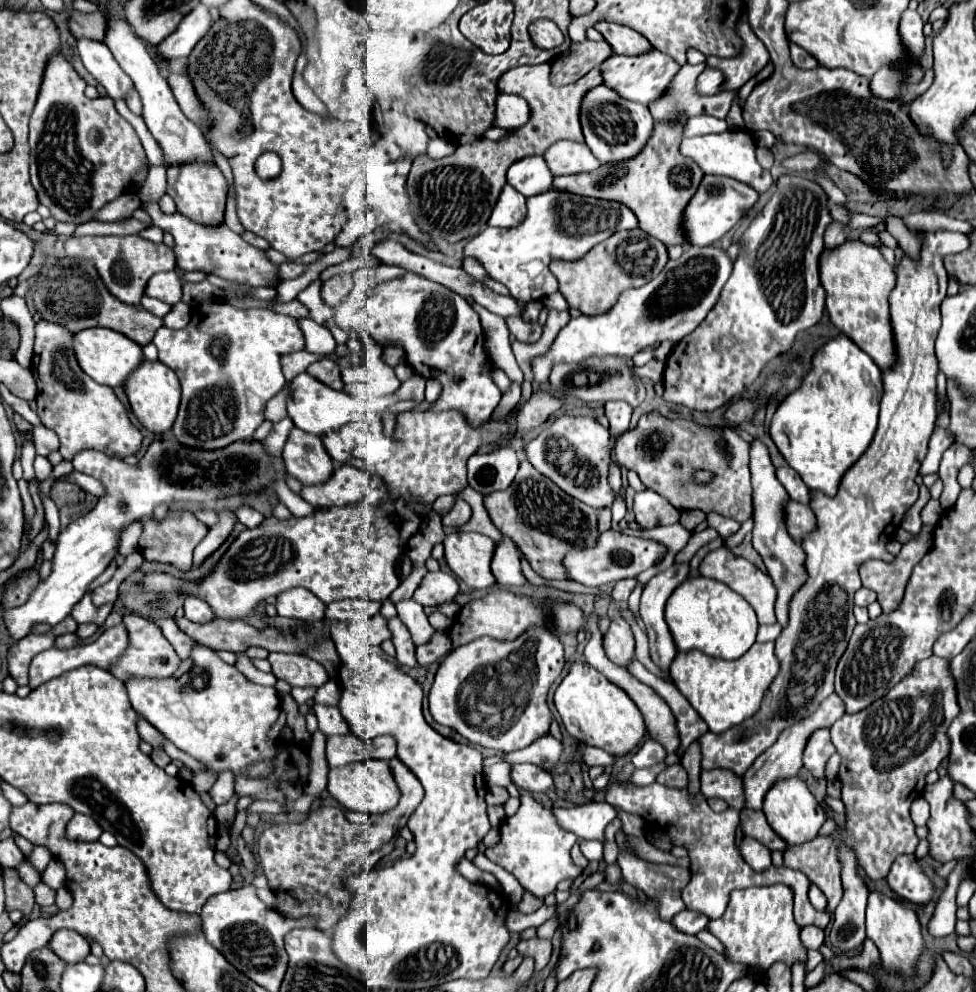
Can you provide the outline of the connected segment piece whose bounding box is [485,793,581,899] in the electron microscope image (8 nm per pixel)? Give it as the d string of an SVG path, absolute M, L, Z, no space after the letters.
M519 795L519 809L513 817L507 817L499 831L499 843L485 849L485 855L501 865L505 871L515 875L515 879L523 885L531 895L545 899L549 893L555 893L557 883L563 879L577 879L581 869L573 865L569 851L577 843L577 835L563 829L549 807L539 805L531 795Z

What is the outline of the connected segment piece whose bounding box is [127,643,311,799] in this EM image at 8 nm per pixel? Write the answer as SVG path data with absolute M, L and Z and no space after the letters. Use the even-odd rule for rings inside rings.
M195 643L191 647L193 667L181 679L131 679L127 681L129 701L133 709L147 719L175 747L189 753L213 771L231 769L235 773L235 791L239 795L255 795L255 799L283 799L283 793L271 789L271 779L279 777L289 783L305 779L311 771L311 759L293 745L269 743L269 729L277 721L281 703L273 687L261 687L247 681L237 667L227 665L219 655ZM257 759L271 759L273 773L267 779L247 779L239 775L243 767Z

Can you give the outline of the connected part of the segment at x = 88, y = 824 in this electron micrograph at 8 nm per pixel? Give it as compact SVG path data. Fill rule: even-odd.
M75 813L75 817L67 825L67 837L75 841L97 841L103 829L87 815Z

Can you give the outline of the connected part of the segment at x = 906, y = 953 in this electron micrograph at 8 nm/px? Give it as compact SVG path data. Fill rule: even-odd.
M869 891L869 901L867 901L865 913L867 913L867 937L877 945L885 969L913 975L917 957L923 951L921 925L919 925L915 911L903 907L899 901L891 899L889 895L885 895L881 891Z

